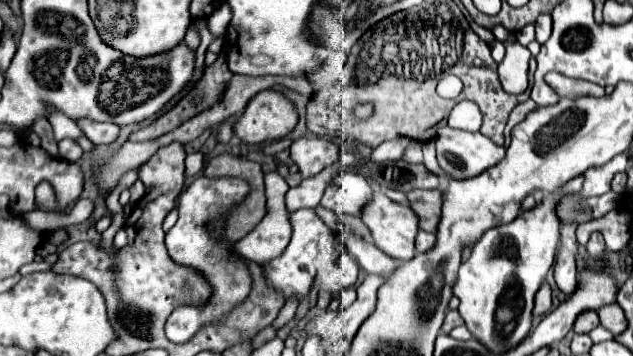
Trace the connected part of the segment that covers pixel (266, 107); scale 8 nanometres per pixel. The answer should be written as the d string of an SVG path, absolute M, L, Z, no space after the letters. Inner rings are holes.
M260 91L248 101L232 131L240 141L258 145L286 137L296 127L296 121L296 107L282 93Z

